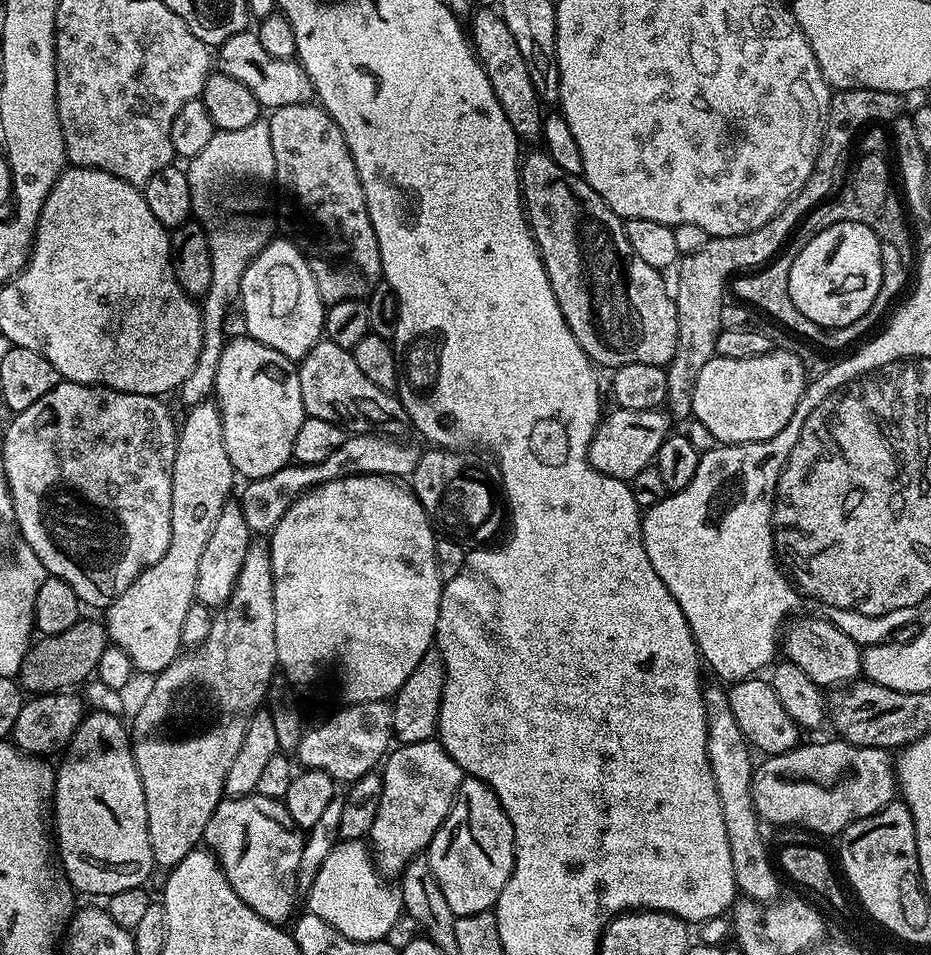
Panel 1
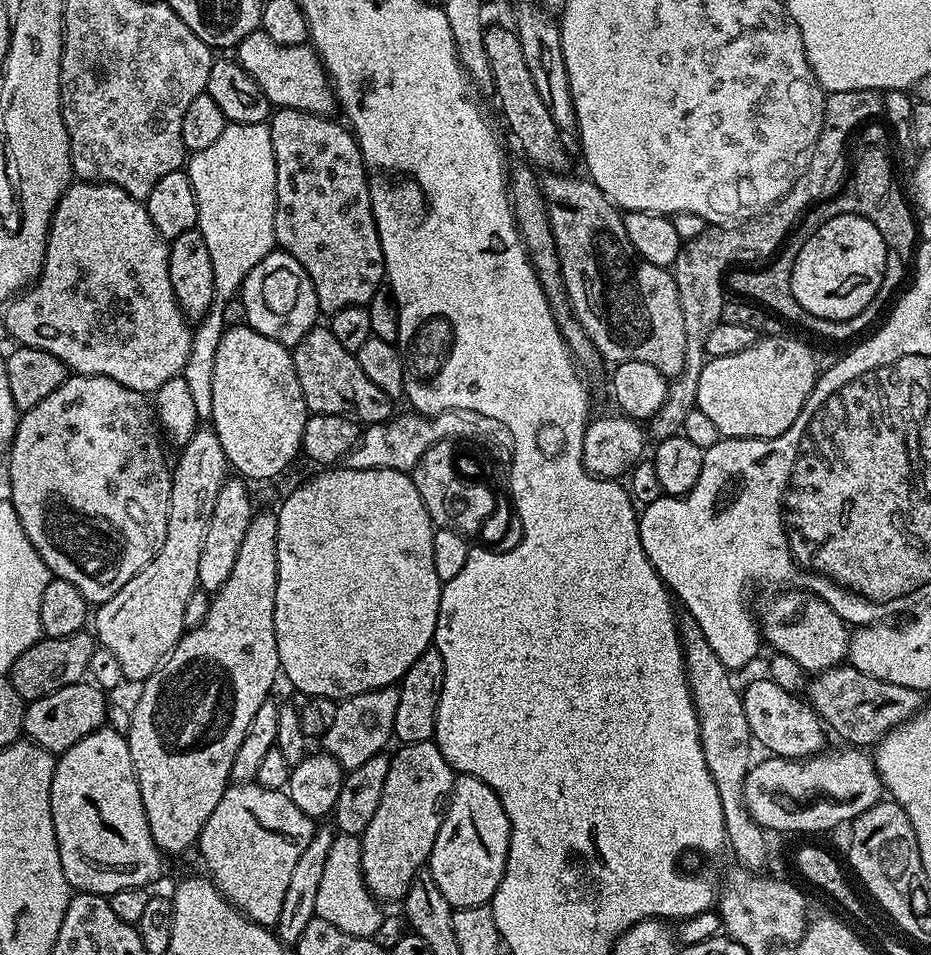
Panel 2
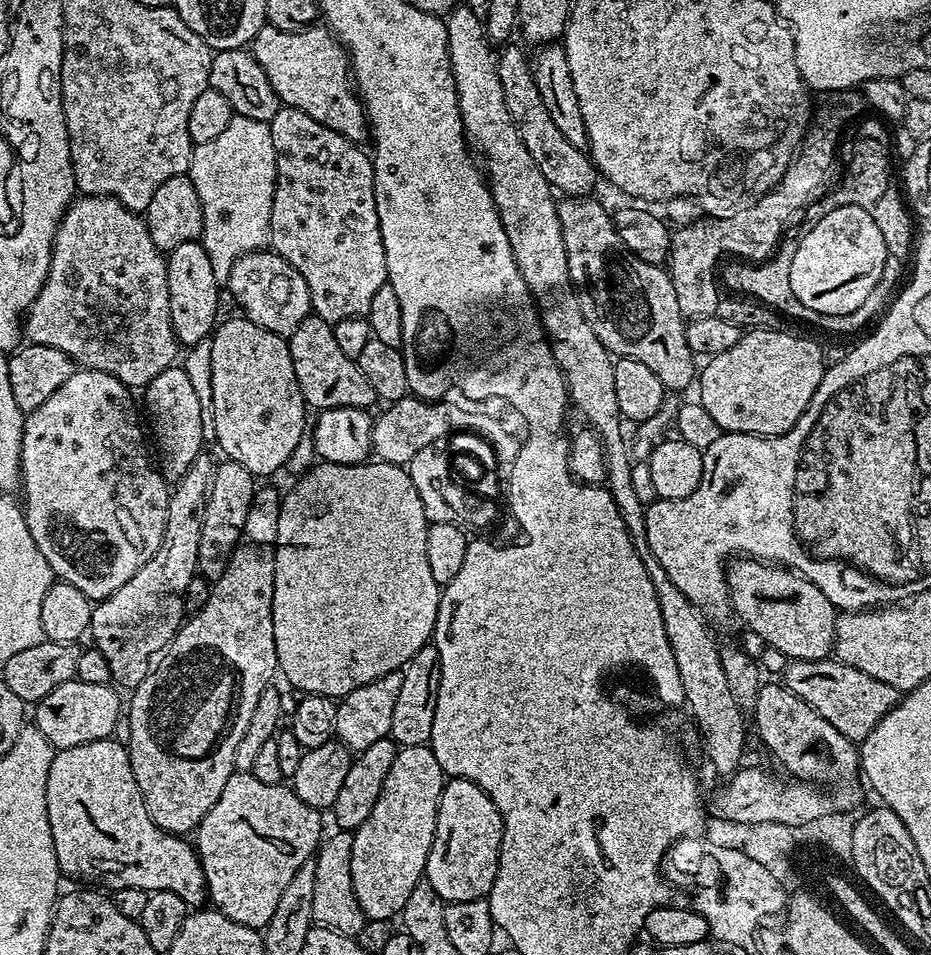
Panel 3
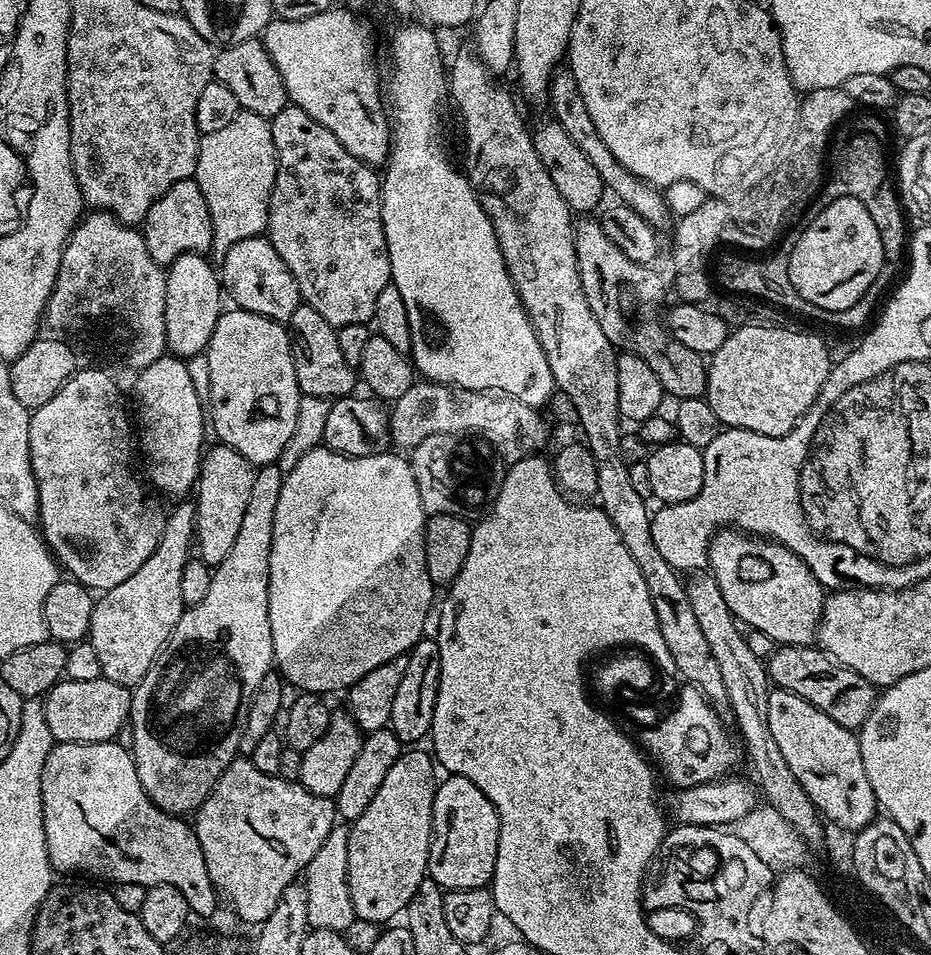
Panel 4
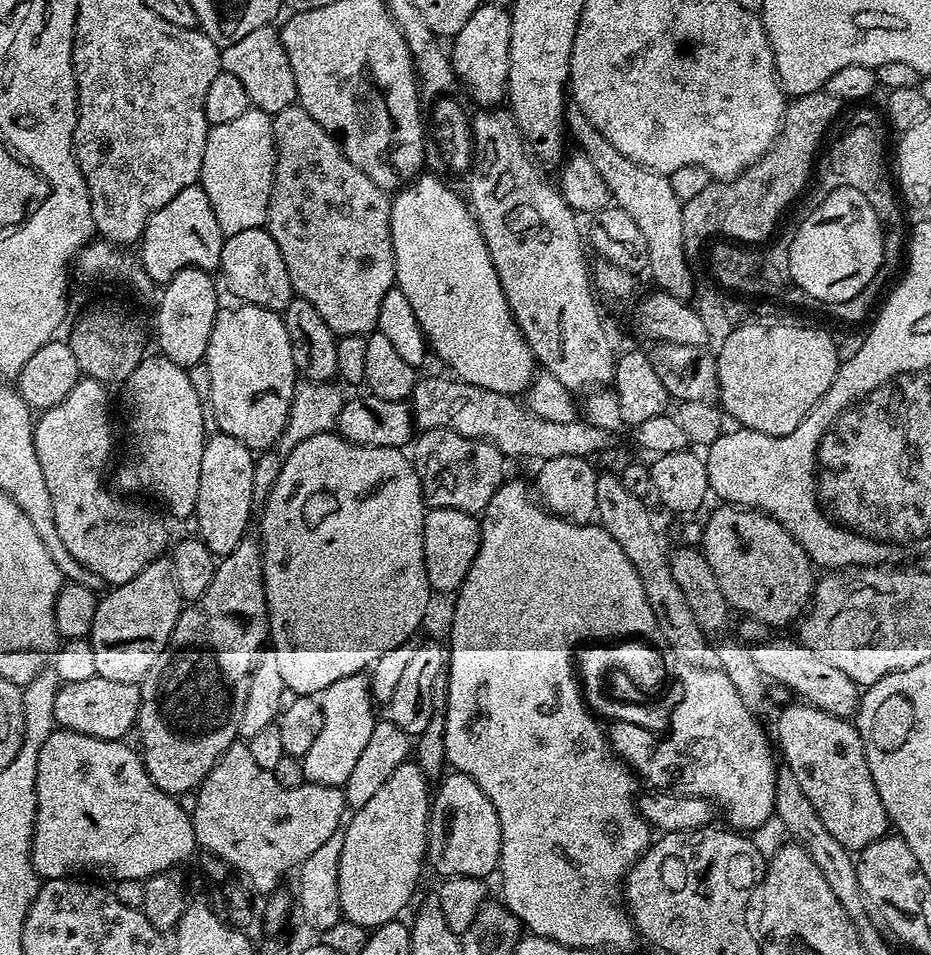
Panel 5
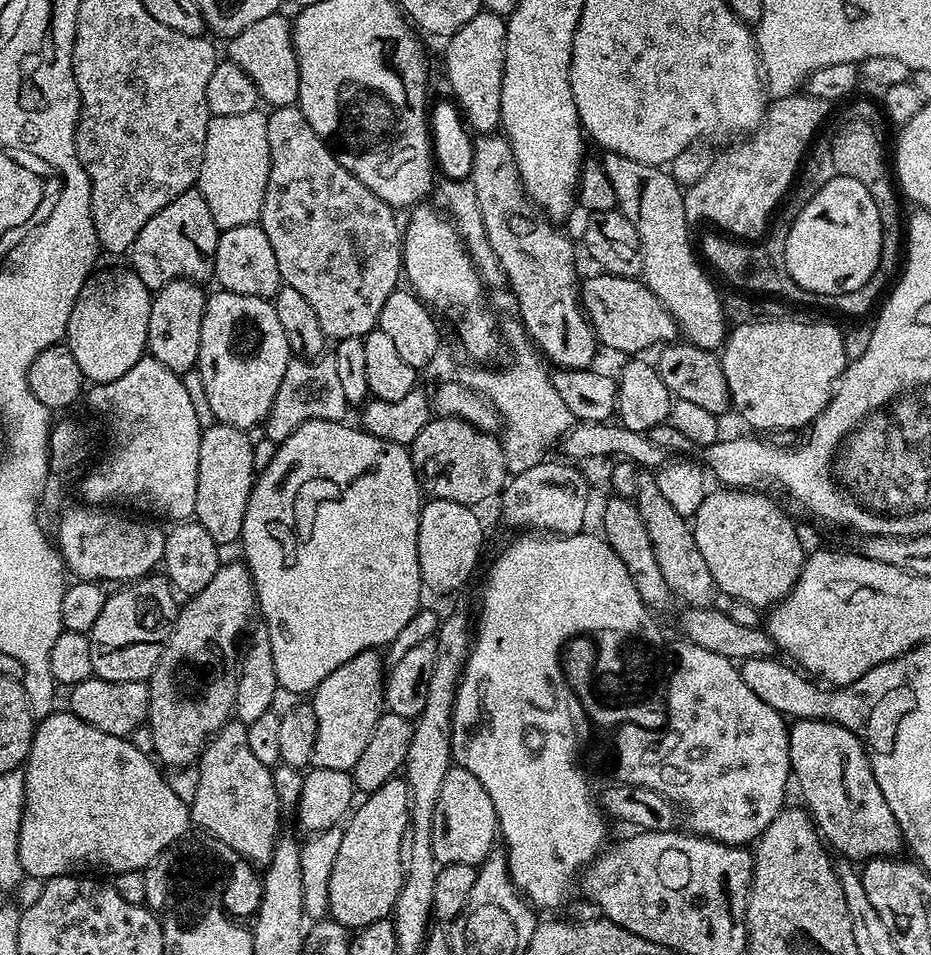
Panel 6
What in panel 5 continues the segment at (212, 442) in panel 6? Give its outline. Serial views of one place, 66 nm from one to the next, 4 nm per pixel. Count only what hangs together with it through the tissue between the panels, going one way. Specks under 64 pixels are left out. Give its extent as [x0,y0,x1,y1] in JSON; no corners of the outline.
[194,431,254,558]

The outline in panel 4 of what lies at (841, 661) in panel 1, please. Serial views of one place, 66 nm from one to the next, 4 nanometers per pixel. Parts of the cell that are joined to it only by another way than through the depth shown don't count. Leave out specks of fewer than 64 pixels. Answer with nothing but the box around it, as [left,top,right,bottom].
[707,526,826,646]

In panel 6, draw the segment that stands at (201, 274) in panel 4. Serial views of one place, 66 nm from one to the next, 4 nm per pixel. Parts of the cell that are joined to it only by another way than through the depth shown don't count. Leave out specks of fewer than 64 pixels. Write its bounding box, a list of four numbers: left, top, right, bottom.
[147,280,206,374]

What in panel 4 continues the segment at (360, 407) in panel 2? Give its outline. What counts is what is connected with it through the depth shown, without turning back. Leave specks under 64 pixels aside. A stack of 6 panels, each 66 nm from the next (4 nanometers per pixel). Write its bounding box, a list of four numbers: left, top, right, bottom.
[286,302,357,402]

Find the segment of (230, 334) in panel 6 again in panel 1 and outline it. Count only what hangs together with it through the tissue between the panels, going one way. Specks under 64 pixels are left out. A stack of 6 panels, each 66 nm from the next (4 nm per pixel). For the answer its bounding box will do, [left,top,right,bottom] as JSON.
[214,335,306,480]

